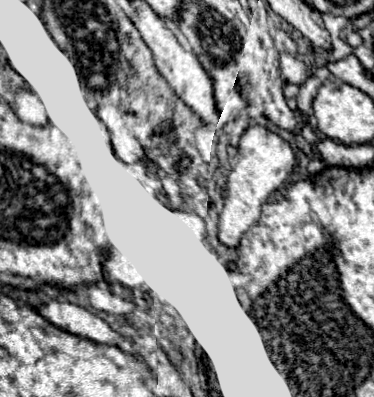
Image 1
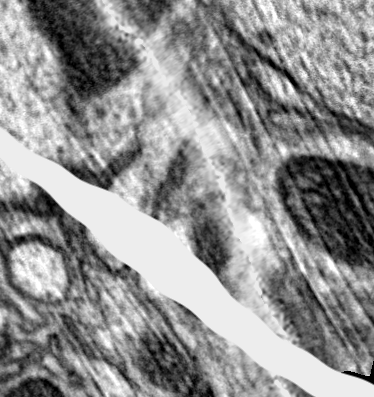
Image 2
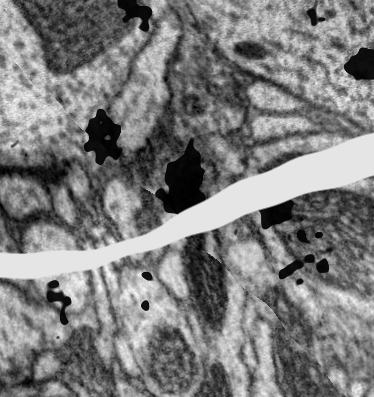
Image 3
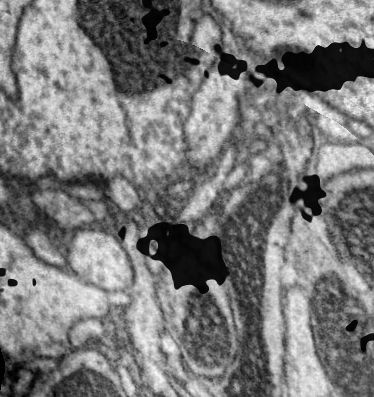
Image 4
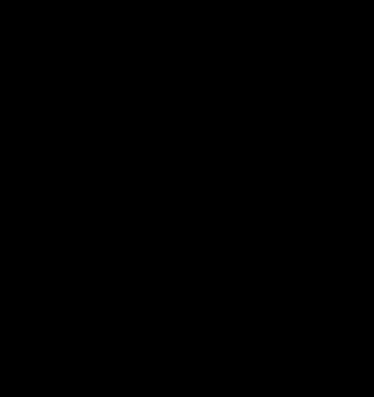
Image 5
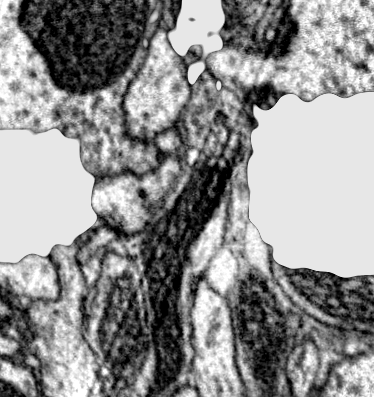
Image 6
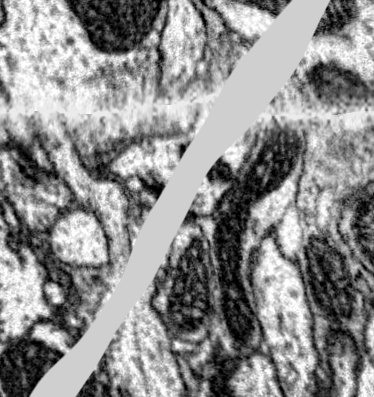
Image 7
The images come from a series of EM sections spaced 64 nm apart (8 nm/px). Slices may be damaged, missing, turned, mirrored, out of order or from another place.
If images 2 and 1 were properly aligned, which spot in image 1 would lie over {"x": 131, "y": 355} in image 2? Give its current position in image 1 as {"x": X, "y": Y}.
{"x": 260, "y": 22}

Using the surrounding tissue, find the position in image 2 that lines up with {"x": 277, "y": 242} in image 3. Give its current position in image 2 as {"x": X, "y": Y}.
{"x": 288, "y": 215}

